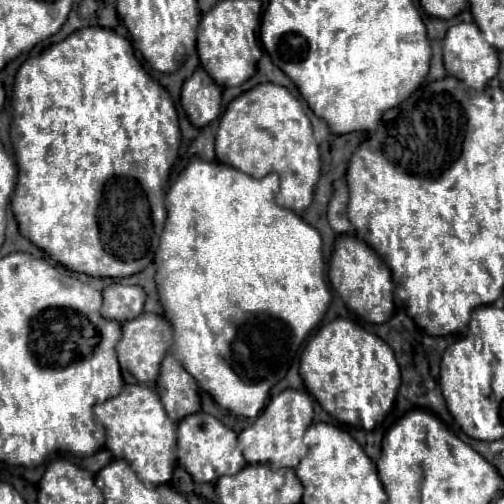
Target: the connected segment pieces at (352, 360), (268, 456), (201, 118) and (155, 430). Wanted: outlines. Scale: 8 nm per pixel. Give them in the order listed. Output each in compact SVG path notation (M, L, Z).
M334 319L320 327L300 357L300 377L306 391L340 423L372 431L391 411L401 384L394 351L350 319Z
M284 389L280 395L270 399L262 415L256 419L256 423L238 435L238 443L242 445L244 459L248 463L266 463L272 469L282 469L282 467L294 469L300 463L300 459L306 455L308 447L302 443L302 437L310 427L312 417L314 417L312 397L306 391Z
M198 67L192 77L184 81L180 103L190 123L194 127L204 127L220 115L222 91L210 79L210 75L202 67Z
M126 385L120 395L94 407L96 419L106 427L106 447L116 459L124 459L146 485L164 485L176 465L176 423L166 415L156 391L142 385Z

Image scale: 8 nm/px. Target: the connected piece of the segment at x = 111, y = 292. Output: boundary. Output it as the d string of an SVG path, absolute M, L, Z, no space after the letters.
M112 283L102 293L104 293L102 317L116 319L116 321L124 323L142 313L142 307L146 301L146 293L142 287Z

